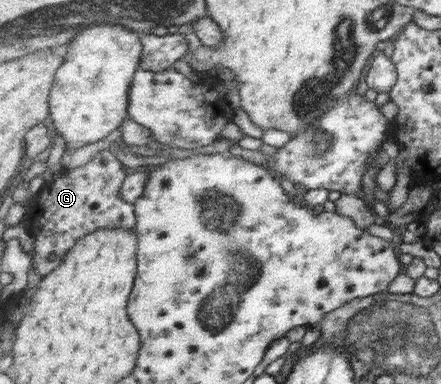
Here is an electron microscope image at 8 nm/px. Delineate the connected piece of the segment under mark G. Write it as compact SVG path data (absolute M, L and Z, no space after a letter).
M104 149L84 162L83 166L64 169L63 173L62 177L45 182L37 195L27 203L25 218L28 218L28 230L32 218L41 226L41 231L36 232L36 254L33 258L35 272L41 278L47 277L56 271L60 264L64 264L68 252L75 247L79 238L98 229L124 227L130 230L137 225L135 204L121 195L121 188L130 170L118 160L116 154Z

